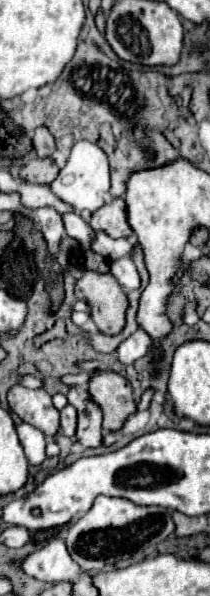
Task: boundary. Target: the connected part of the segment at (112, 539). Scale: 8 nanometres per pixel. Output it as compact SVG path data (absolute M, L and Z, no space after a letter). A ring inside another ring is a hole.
M97 496L91 510L83 514L77 522L73 522L67 530L67 550L73 560L87 572L99 572L107 564L115 564L119 560L133 558L141 550L147 552L155 548L161 540L173 534L175 524L171 514L159 506L137 506L127 498L109 498Z

